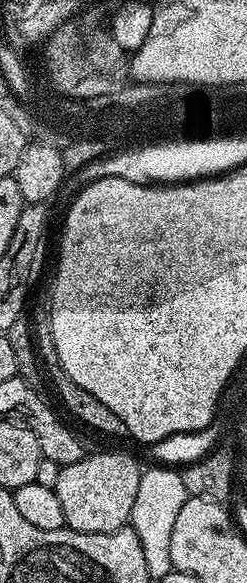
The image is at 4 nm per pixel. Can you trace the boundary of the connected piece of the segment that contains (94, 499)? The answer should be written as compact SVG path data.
M99 451L96 455L87 453L81 461L60 467L54 489L65 512L66 526L81 533L109 533L128 526L140 474L138 461L123 451Z

